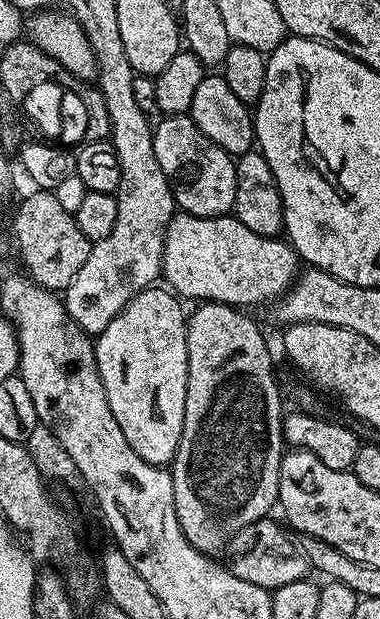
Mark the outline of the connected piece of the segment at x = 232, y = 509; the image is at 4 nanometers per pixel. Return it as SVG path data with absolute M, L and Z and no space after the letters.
M198 302L197 307L188 316L185 328L187 329L187 397L185 398L185 416L183 417L183 429L181 440L177 446L177 452L173 454L171 470L173 473L173 488L175 489L175 517L179 517L179 525L191 545L199 549L204 555L216 556L217 551L226 550L227 540L244 531L255 521L266 518L269 511L278 502L279 473L281 472L281 456L283 454L283 436L281 425L283 422L283 410L281 411L281 387L277 384L277 375L273 372L273 355L269 352L269 343L261 332L261 327L252 319L252 314L236 307L228 307L225 303Z

